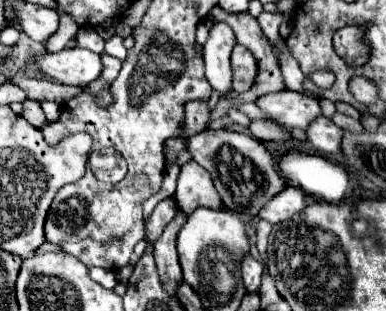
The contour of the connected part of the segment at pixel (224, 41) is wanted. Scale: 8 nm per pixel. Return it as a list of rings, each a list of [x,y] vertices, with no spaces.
[[[213,22],[209,30],[209,38],[203,46],[205,60],[205,76],[209,84],[219,90],[219,94],[231,92],[231,66],[229,56],[237,38],[233,38],[233,30],[225,26],[225,22]]]

